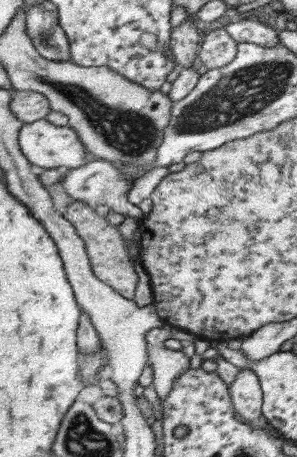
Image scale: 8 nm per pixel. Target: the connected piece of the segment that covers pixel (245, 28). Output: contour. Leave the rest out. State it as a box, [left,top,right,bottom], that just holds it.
[223,20,278,47]

